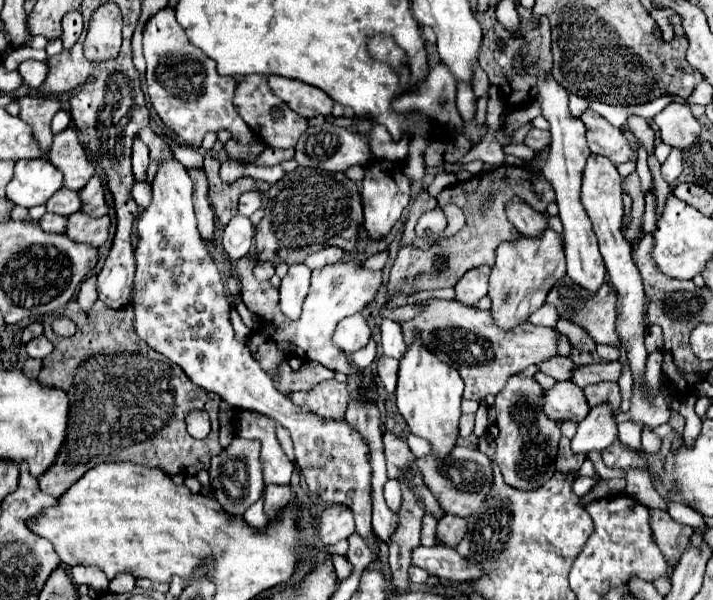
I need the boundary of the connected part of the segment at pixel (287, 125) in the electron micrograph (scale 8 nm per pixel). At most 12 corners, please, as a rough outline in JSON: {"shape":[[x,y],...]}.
{"shape":[[265,75],[237,85],[235,107],[267,147],[295,147],[305,117],[271,93]]}

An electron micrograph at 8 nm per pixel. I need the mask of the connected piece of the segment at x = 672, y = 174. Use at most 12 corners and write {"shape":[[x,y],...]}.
{"shape":[[671,149],[661,165],[663,179],[673,183],[683,171],[681,149]]}

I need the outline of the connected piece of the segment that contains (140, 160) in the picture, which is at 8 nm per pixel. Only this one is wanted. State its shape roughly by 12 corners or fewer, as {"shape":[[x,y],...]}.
{"shape":[[141,139],[133,143],[133,175],[147,179],[149,149]]}

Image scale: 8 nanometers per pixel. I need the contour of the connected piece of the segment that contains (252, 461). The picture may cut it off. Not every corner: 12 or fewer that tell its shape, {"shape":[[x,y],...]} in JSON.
{"shape":[[235,437],[211,459],[213,495],[233,517],[263,495],[261,443]]}

